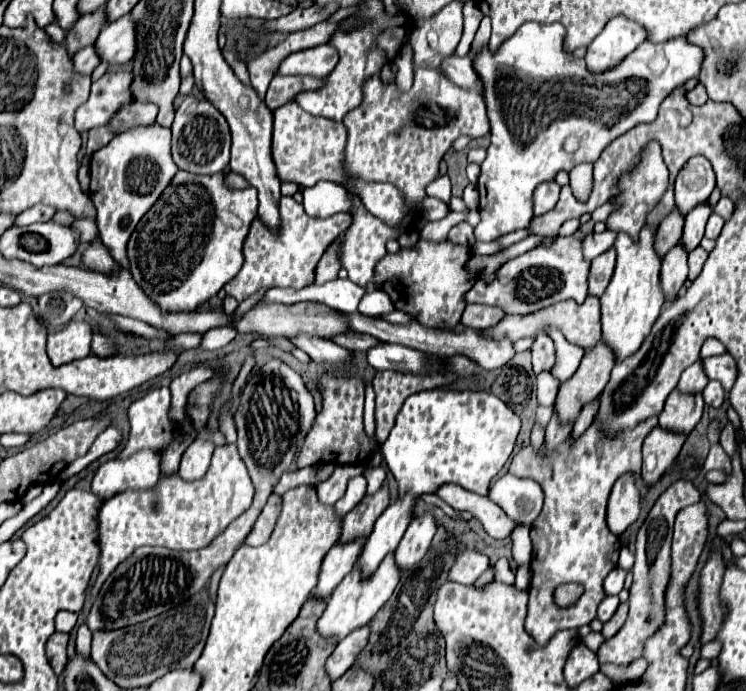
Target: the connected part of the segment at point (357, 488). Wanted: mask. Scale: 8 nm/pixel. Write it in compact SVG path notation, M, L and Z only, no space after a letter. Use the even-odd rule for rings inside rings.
M360 474L360 476L356 476L356 478L352 478L350 482L348 482L348 490L346 490L346 494L334 504L334 512L340 516L340 518L344 518L350 510L354 510L354 506L364 498L364 494L366 494L366 476L364 474Z

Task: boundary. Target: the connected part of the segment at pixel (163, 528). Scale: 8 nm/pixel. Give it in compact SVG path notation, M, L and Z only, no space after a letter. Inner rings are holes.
M226 444L214 448L212 464L202 480L186 482L176 472L162 474L160 482L150 490L122 492L104 500L98 512L100 572L90 588L90 596L96 598L102 582L140 546L166 546L172 550L198 550L208 546L234 518L250 508L252 498L254 486L236 444Z

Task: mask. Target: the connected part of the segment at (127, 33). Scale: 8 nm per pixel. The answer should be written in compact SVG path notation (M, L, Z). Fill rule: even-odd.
M130 14L104 26L94 48L102 62L110 66L126 64L134 56L134 22L130 22Z

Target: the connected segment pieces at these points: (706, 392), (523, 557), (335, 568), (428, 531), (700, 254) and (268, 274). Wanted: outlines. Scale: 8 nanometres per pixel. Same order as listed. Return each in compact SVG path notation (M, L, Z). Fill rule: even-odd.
M710 380L708 386L702 390L702 398L708 406L714 406L714 408L720 408L720 404L724 402L724 388L720 382L714 382Z
M517 526L510 535L512 540L512 557L518 565L529 564L532 560L532 542L530 527Z
M358 538L350 544L336 544L330 548L330 552L324 556L320 574L318 574L318 584L312 590L310 598L326 600L332 590L340 584L340 580L354 568L354 562L358 558L358 550L362 548L364 538Z
M420 514L418 518L414 518L414 522L410 522L406 534L402 536L394 552L396 564L402 572L412 570L424 558L434 534L436 534L436 522L432 514Z
M698 246L696 250L692 250L692 252L688 254L688 268L690 268L688 278L690 278L690 280L694 280L694 278L698 276L698 272L702 270L706 258L708 258L708 252L706 252L702 246Z
M292 196L280 198L280 228L270 230L258 216L252 220L248 236L244 240L244 264L240 272L224 286L228 296L234 296L238 302L246 300L260 288L304 288L314 282L314 268L330 242L342 234L342 230L350 224L350 214L334 214L326 220L310 218L304 212L304 206L298 204Z

